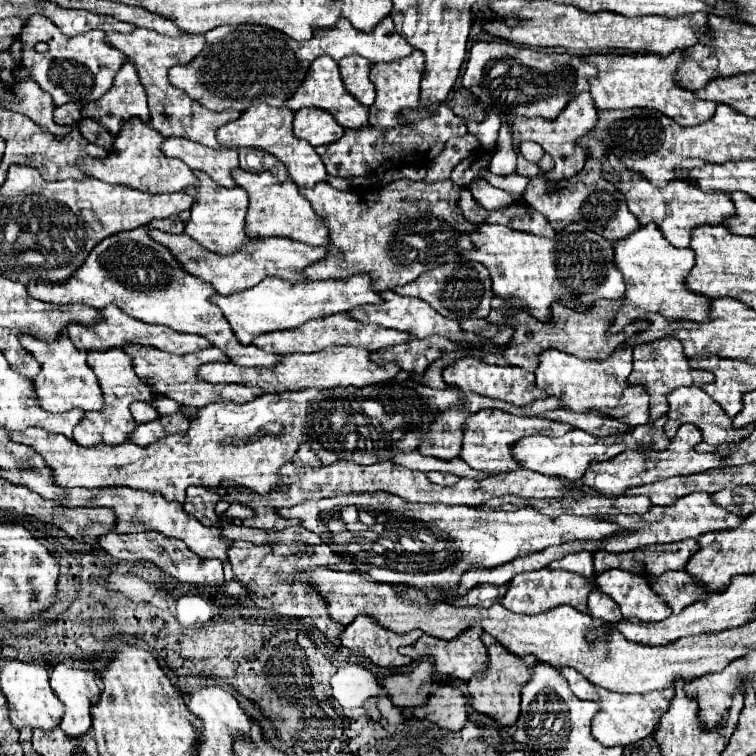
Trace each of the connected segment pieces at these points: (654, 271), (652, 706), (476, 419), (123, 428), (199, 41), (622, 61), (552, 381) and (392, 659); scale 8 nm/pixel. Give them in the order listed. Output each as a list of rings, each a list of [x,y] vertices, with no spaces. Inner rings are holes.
[[[648,224],[630,234],[628,238],[614,242],[614,250],[616,250],[616,266],[620,266],[626,284],[626,294],[620,310],[612,320],[610,334],[620,332],[626,324],[634,322],[636,318],[648,312],[662,314],[668,320],[708,322],[710,298],[686,290],[684,284],[684,278],[694,266],[694,252],[690,248],[674,248],[672,244],[668,244],[668,240],[664,240],[662,232],[654,224]]]
[[[560,670],[562,676],[568,680],[570,690],[580,698],[580,700],[594,700],[600,704],[598,714],[594,716],[592,722],[592,736],[604,744],[604,746],[628,746],[632,742],[638,742],[646,736],[652,736],[656,730],[656,722],[660,720],[660,714],[668,710],[670,700],[674,698],[674,688],[666,688],[660,692],[650,692],[650,694],[616,694],[610,690],[604,690],[600,686],[594,686],[588,682],[582,674],[576,670]]]
[[[480,410],[466,420],[462,430],[464,430],[464,438],[462,438],[462,450],[458,454],[460,460],[464,460],[474,470],[508,472],[508,470],[520,468],[520,464],[512,458],[512,444],[516,440],[520,440],[522,436],[530,436],[530,434],[562,436],[568,430],[572,430],[572,426],[568,428],[568,424],[552,422],[552,420],[544,420],[544,418],[514,416],[514,414],[506,414],[502,410]]]
[[[120,348],[112,350],[92,350],[88,352],[88,366],[94,366],[94,372],[98,378],[102,378],[102,394],[104,394],[104,406],[98,412],[86,412],[84,422],[76,428],[76,442],[82,446],[94,446],[100,442],[106,444],[122,444],[126,442],[126,436],[136,428],[136,422],[130,414],[130,404],[136,400],[152,400],[152,388],[144,386],[144,382],[134,374],[132,360],[128,354]]]
[[[136,28],[130,34],[120,34],[120,32],[106,34],[106,40],[108,40],[110,46],[120,50],[136,66],[140,82],[142,82],[142,86],[146,88],[146,94],[148,94],[150,126],[154,130],[158,130],[164,138],[182,136],[182,138],[200,142],[200,144],[210,146],[210,148],[220,148],[220,144],[216,140],[216,130],[224,122],[232,122],[232,120],[240,118],[240,112],[234,112],[234,110],[210,112],[204,106],[200,106],[196,100],[192,100],[188,94],[184,94],[182,90],[174,88],[168,82],[168,70],[172,66],[188,64],[196,54],[200,54],[200,50],[204,48],[204,38],[202,36],[186,36],[184,34],[184,36],[174,38],[174,36],[162,36],[154,30]]]
[[[676,50],[668,58],[656,54],[592,54],[584,56],[586,62],[598,68],[598,76],[590,78],[590,94],[598,110],[614,108],[654,108],[664,116],[676,120],[682,126],[694,126],[712,118],[716,104],[698,100],[694,92],[684,90],[674,84],[676,66],[684,60],[682,52]]]
[[[618,348],[612,358],[606,360],[580,360],[576,356],[570,356],[566,352],[560,350],[544,350],[544,354],[540,354],[540,364],[534,370],[536,374],[536,386],[540,386],[548,396],[556,396],[562,402],[564,410],[576,410],[576,412],[584,412],[584,410],[596,410],[604,416],[616,416],[618,408],[622,408],[622,422],[630,424],[630,426],[640,426],[640,424],[648,424],[648,394],[640,388],[640,386],[628,386],[628,376],[632,372],[632,348]]]
[[[360,616],[340,634],[340,642],[354,654],[366,656],[376,666],[404,670],[412,666],[412,660],[408,656],[398,654],[398,648],[414,644],[420,636],[422,636],[420,630],[414,630],[406,636],[398,636],[376,624],[372,618]]]

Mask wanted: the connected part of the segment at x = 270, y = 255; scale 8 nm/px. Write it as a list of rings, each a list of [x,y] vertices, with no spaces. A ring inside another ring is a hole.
[[[152,228],[150,234],[156,242],[160,242],[162,246],[168,246],[168,250],[172,250],[172,254],[176,254],[176,260],[180,262],[180,266],[184,266],[184,270],[188,270],[188,274],[200,278],[202,282],[208,282],[222,296],[252,288],[258,282],[262,282],[266,276],[278,276],[278,278],[284,278],[290,282],[302,282],[304,280],[302,270],[308,264],[318,262],[320,258],[326,256],[326,252],[338,254],[338,250],[334,246],[314,248],[308,244],[292,242],[288,238],[264,238],[258,242],[248,242],[248,246],[244,246],[244,250],[236,250],[232,254],[220,256],[220,254],[212,254],[212,252],[204,250],[202,246],[198,246],[198,242],[194,242],[186,234],[168,234],[168,232],[162,232],[156,228]]]

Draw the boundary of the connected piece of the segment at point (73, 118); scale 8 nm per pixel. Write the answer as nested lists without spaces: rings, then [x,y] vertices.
[[[64,104],[54,108],[54,120],[62,126],[74,126],[80,120],[80,108],[82,104]]]

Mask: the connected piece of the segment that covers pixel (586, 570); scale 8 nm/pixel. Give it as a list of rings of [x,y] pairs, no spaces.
[[[588,552],[570,554],[570,556],[566,556],[566,558],[558,560],[558,562],[552,562],[549,568],[566,569],[586,578],[592,578],[592,574],[594,574],[594,568],[592,568],[592,554],[588,554]]]

